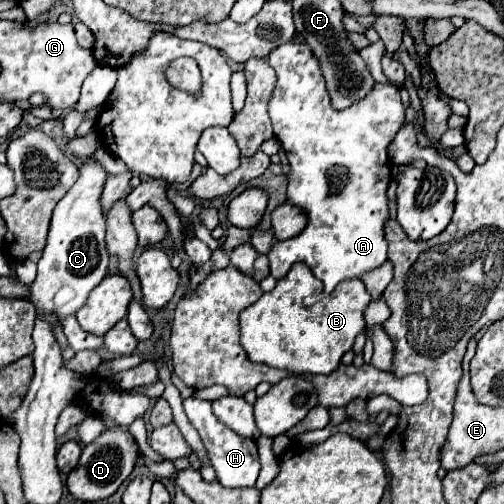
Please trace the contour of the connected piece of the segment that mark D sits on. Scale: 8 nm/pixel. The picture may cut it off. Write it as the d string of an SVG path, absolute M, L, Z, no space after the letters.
M127 428L105 430L97 440L83 446L77 468L69 472L67 490L71 492L73 498L77 498L81 502L97 502L97 500L109 498L123 484L123 480L131 474L137 454L139 454L139 450L137 450L135 438L129 434Z

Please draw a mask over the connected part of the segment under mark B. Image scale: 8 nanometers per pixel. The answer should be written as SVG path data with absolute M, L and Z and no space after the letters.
M297 262L285 278L277 280L277 286L271 292L265 292L255 304L241 312L241 346L251 362L261 362L293 374L331 374L339 366L341 356L353 348L355 338L365 332L365 310L369 302L371 296L361 280L339 282L331 294L325 294L323 282L311 274L307 264Z

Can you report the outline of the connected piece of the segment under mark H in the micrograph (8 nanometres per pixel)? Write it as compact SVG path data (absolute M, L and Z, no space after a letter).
M191 396L183 402L183 406L185 406L185 414L187 414L189 422L195 426L195 430L199 432L199 436L207 448L211 466L215 468L219 482L227 488L255 486L255 480L259 476L259 454L257 454L255 440L239 436L231 428L227 428L223 422L219 422L219 418L215 418L215 414L211 410L211 400L201 400L201 398Z

